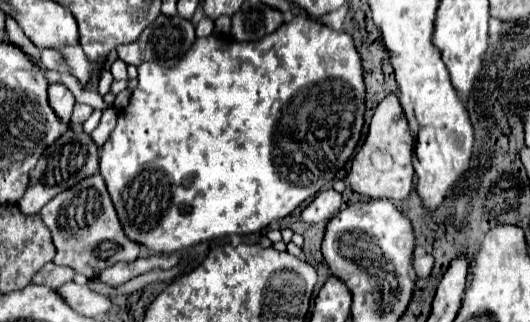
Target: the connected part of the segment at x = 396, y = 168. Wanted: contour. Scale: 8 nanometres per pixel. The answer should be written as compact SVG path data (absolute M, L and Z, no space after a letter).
M394 94L386 96L386 100L382 100L378 104L378 108L370 120L368 136L366 136L362 148L358 150L358 154L354 156L352 170L344 182L362 196L404 200L414 186L412 148L414 148L414 138L408 130L408 122L404 120L400 102Z

